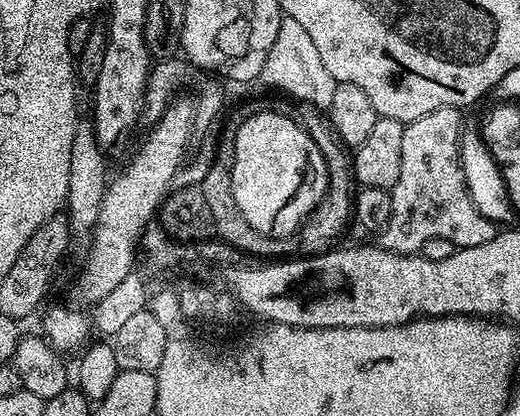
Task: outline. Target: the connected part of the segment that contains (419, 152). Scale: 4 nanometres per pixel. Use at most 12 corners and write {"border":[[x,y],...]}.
{"border":[[460,114],[405,125],[379,245],[494,240],[467,190]]}

